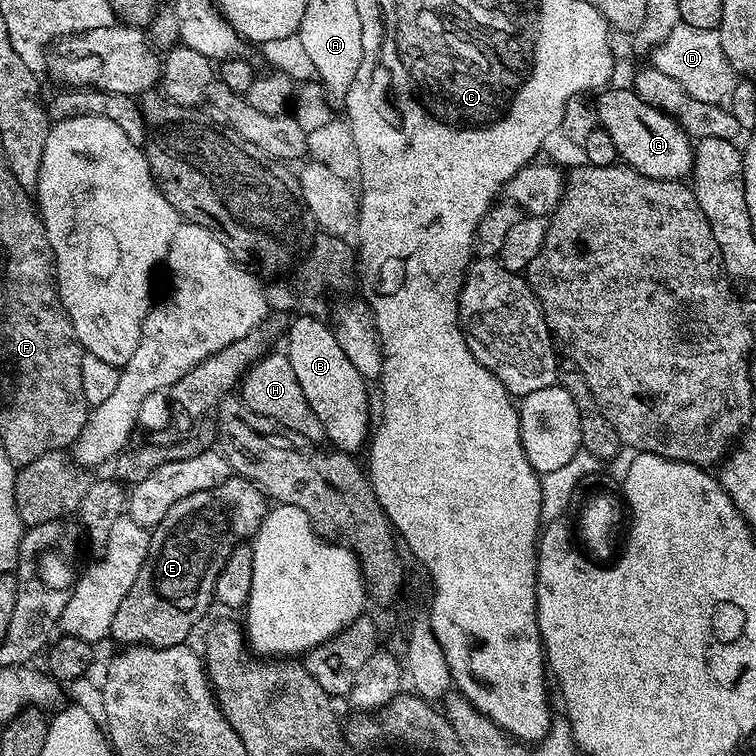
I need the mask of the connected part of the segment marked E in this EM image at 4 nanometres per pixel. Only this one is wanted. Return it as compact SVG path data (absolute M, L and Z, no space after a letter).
M235 474L229 475L215 488L190 494L182 498L182 502L174 502L166 518L151 529L148 556L142 570L138 570L138 578L134 578L134 586L126 590L126 598L122 598L122 606L118 606L118 614L114 614L111 639L116 639L120 646L146 644L149 648L169 648L185 643L192 627L203 618L208 607L213 607L218 574L222 566L226 566L226 558L230 558L237 544L255 537L269 511L270 501L262 489Z

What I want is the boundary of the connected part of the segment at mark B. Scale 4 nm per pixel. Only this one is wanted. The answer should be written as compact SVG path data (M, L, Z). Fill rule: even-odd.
M303 314L297 317L288 328L286 355L290 358L290 366L294 366L298 386L302 386L306 402L310 402L310 410L318 414L318 422L322 422L327 443L332 443L329 445L333 449L342 452L359 453L359 448L365 447L370 436L367 388L369 385L340 347L335 331L329 325L327 328L323 319Z

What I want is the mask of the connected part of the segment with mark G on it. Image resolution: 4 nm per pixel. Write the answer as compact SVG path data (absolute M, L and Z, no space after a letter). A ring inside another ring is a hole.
M608 86L595 97L599 127L614 138L616 155L629 168L638 170L650 178L683 181L691 173L694 155L693 141L681 130L673 116L642 102L631 87L612 88Z

